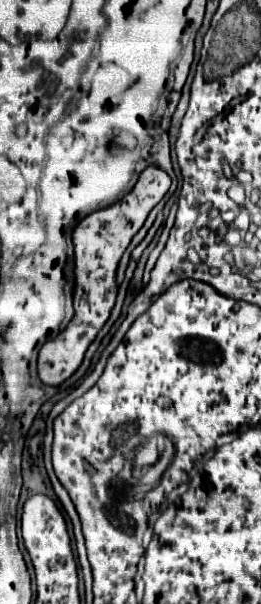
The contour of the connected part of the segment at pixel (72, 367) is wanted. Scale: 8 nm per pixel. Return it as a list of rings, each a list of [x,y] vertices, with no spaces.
[[[148,165],[134,189],[114,205],[94,211],[88,217],[84,217],[72,231],[72,243],[74,243],[74,317],[68,323],[68,327],[54,339],[46,341],[38,355],[38,377],[46,385],[60,385],[66,381],[82,363],[84,353],[104,321],[108,319],[114,301],[116,301],[116,267],[118,261],[128,247],[130,239],[136,235],[136,231],[144,225],[150,209],[166,195],[170,189],[170,175],[158,167]]]

